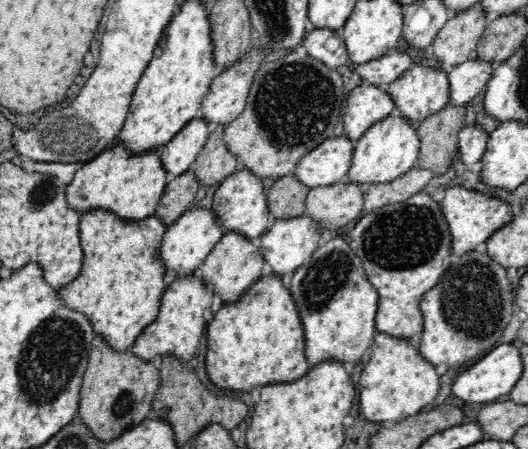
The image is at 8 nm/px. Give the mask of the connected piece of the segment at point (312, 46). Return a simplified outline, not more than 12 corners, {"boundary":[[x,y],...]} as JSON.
{"boundary":[[314,29],[302,50],[329,68],[347,61],[340,32]]}

